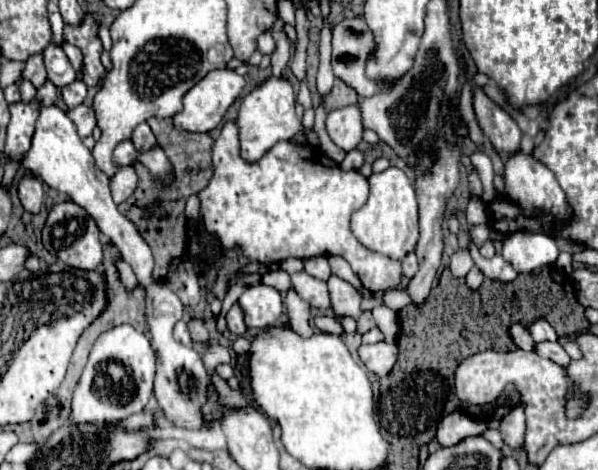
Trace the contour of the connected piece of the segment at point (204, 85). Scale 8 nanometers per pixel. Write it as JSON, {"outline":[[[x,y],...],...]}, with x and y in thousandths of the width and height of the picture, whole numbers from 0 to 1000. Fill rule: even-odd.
{"outline":[[[356,149],[356,153],[349,153],[339,170],[333,170],[306,204],[306,234],[289,247],[289,268],[296,277],[313,277],[313,281],[349,281],[349,277],[356,277],[370,260],[380,230],[403,200],[406,183],[410,183],[406,162],[393,157],[390,149]]]}

